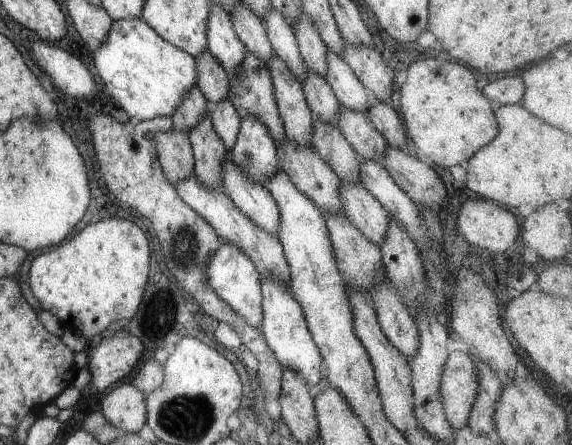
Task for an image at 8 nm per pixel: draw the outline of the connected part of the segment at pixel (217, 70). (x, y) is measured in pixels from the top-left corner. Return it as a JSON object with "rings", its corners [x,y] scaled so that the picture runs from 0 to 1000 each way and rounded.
{"rings":[[[365,110],[355,112],[344,130],[344,193],[367,238],[383,234],[400,220],[400,178],[404,175]]]}

